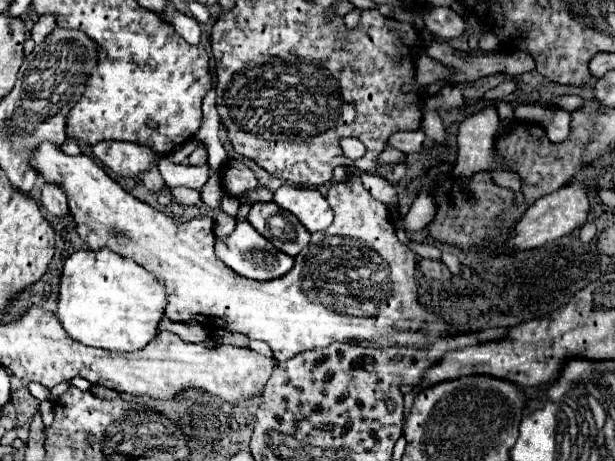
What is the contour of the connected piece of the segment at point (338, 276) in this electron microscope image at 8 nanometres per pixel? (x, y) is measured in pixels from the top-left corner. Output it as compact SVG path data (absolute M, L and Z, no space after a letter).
M44 142L40 144L32 166L44 176L46 182L56 182L68 194L68 206L76 220L80 238L88 244L90 250L110 248L112 252L134 260L144 270L154 274L166 288L166 310L164 314L172 322L188 320L224 320L226 330L242 332L248 338L264 340L274 350L276 360L288 360L304 350L314 350L328 346L330 342L350 342L364 348L416 348L428 350L438 338L458 336L460 332L448 322L440 320L432 310L424 308L418 302L416 294L416 260L418 254L400 244L396 238L394 224L390 220L388 208L374 200L370 192L362 186L360 178L352 172L352 178L338 182L330 188L326 200L334 210L334 222L322 230L314 232L310 244L296 256L294 268L282 278L258 282L244 276L238 276L234 270L224 266L214 252L214 220L210 216L196 216L190 222L176 222L172 216L152 208L146 202L140 202L130 192L126 192L116 180L112 180L94 158L66 156L58 146Z

